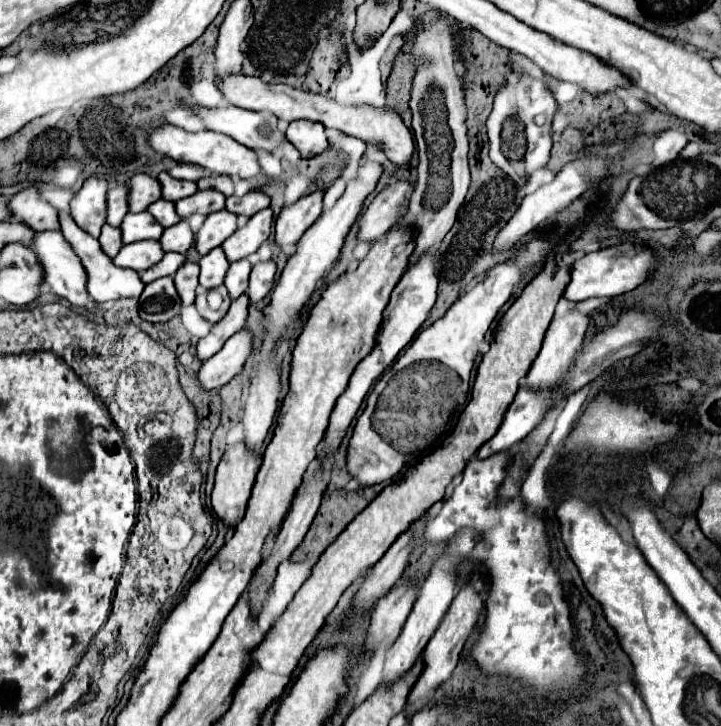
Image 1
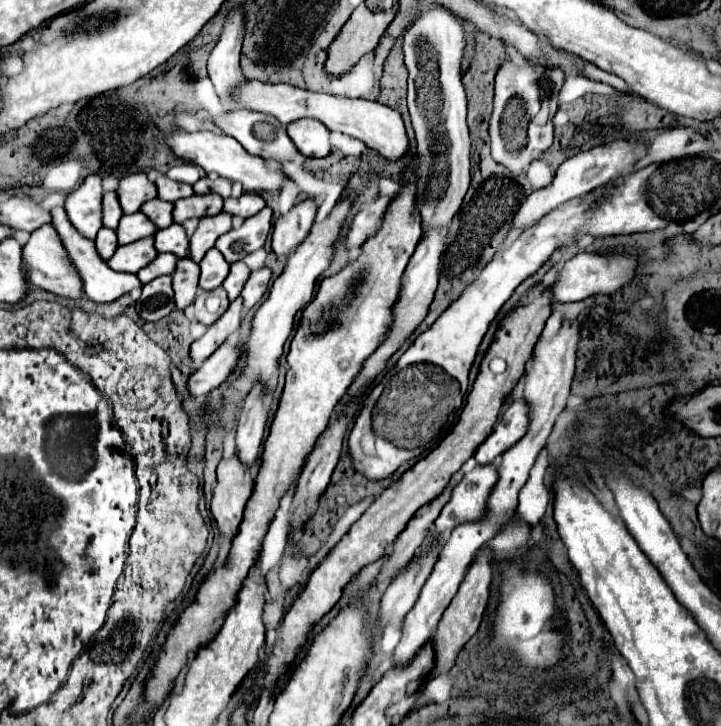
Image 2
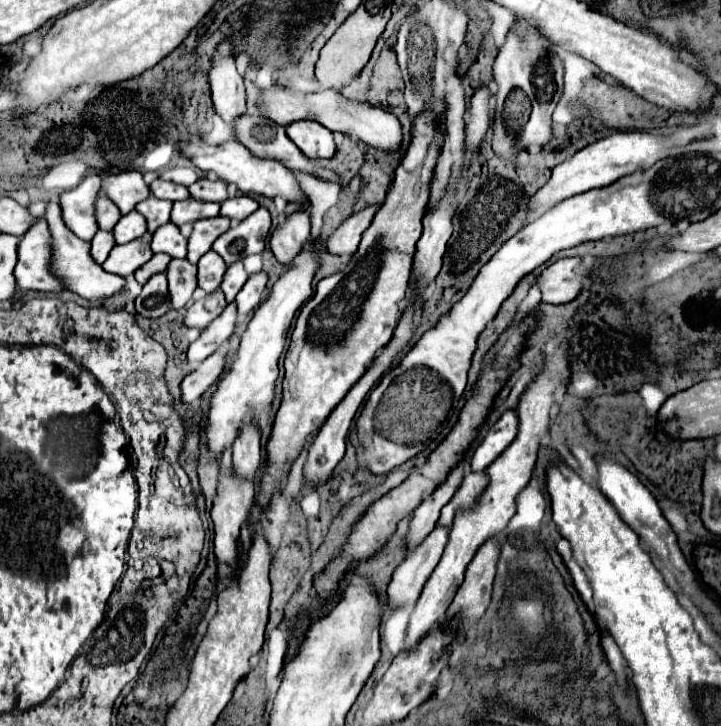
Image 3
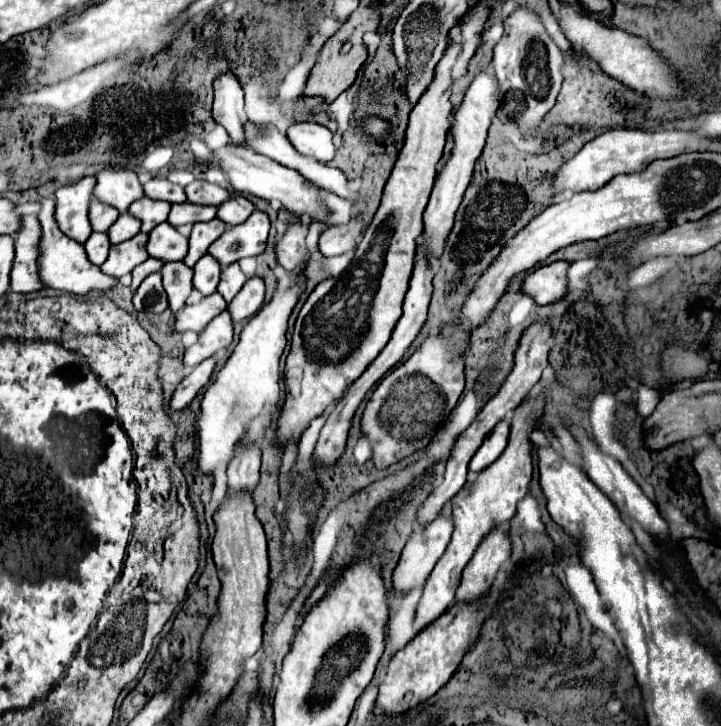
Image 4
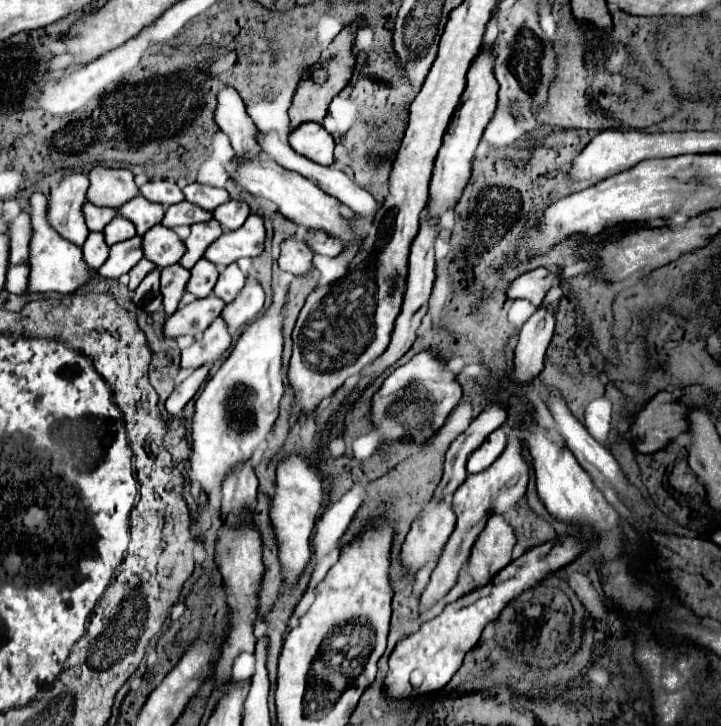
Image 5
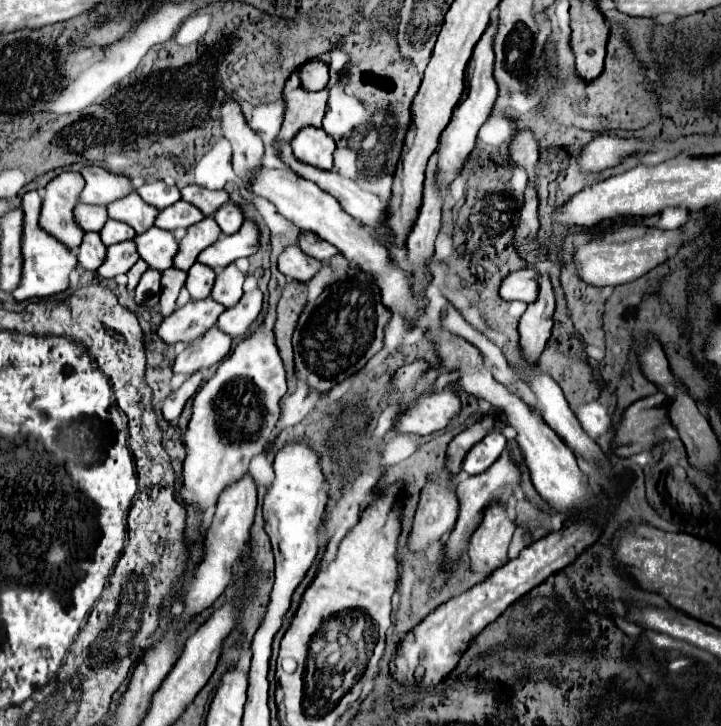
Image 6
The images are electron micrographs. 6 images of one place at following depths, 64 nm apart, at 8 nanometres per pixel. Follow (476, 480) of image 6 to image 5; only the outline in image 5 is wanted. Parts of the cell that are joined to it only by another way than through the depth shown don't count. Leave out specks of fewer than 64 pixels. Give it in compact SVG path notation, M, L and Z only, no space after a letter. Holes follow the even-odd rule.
M516 434L508 436L508 444L504 448L504 452L500 454L500 458L486 470L482 470L480 474L468 474L466 482L454 492L452 498L452 510L456 514L456 528L450 536L450 540L444 546L444 552L438 560L438 566L432 572L432 578L426 586L426 590L422 592L420 598L420 614L432 614L432 610L448 596L448 592L454 588L456 580L458 580L458 572L462 570L464 562L470 556L470 550L476 542L476 538L480 536L480 532L484 530L488 518L492 514L506 514L512 508L516 508L516 504L524 498L526 494L526 486L528 486L528 462L522 456L522 440Z

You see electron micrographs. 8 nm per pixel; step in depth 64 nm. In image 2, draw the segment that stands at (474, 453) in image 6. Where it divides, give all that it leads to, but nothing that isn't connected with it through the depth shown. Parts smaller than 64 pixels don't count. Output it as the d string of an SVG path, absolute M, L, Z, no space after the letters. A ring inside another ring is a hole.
M516 398L510 408L498 420L494 432L478 446L474 458L478 464L490 464L508 448L512 448L526 432L530 424L530 406L524 398Z

